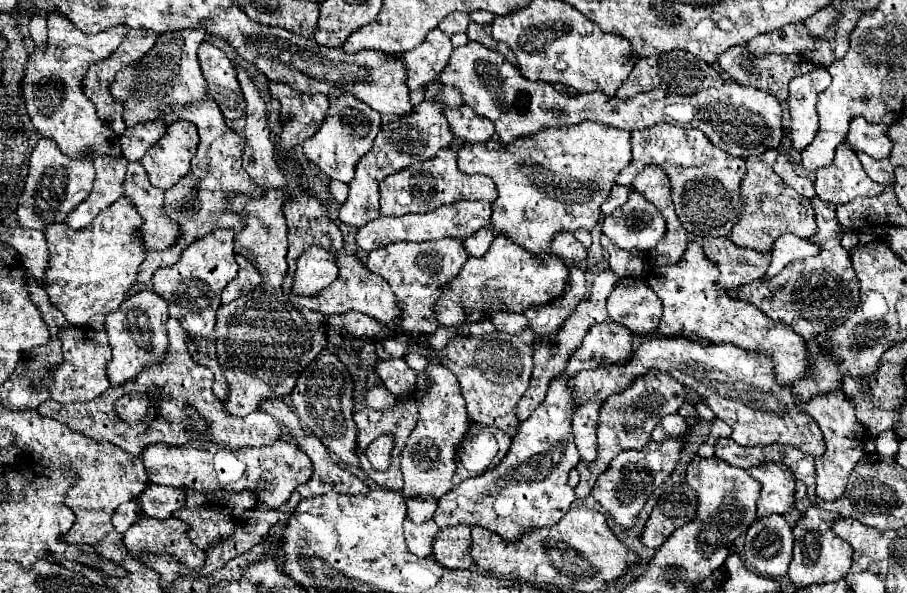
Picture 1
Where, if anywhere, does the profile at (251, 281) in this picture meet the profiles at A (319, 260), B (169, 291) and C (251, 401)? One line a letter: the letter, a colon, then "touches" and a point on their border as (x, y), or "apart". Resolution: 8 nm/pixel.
A: apart
B: touches (226, 285)
C: touches (251, 289)

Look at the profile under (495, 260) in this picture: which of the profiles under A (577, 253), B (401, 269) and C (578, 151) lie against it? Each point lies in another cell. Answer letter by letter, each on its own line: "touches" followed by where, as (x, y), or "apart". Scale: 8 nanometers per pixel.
A: touches (561, 259)
B: touches (442, 291)
C: touches (522, 248)

